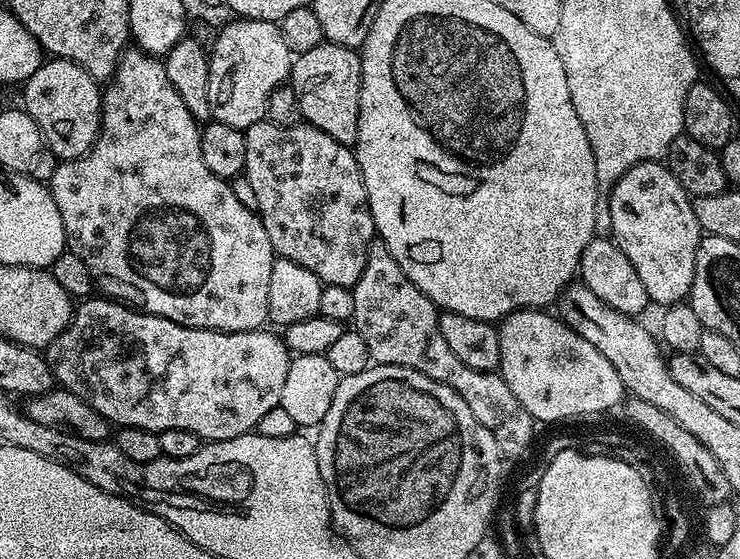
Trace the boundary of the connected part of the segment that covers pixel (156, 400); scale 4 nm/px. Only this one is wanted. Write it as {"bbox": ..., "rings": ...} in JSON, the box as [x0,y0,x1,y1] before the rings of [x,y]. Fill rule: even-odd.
{"bbox":[46,298,290,442],"rings":[[[88,298],[75,305],[72,321],[64,327],[54,338],[54,342],[46,349],[47,359],[52,366],[52,375],[55,383],[61,388],[78,394],[78,398],[87,400],[108,419],[109,425],[122,428],[141,428],[159,433],[162,430],[190,430],[201,441],[215,442],[218,440],[229,440],[239,436],[249,435],[258,426],[269,410],[280,406],[282,398],[282,386],[286,383],[286,370],[290,353],[283,339],[269,330],[257,330],[254,332],[215,332],[209,328],[187,328],[178,322],[170,322],[161,316],[152,316],[149,312],[141,312],[123,302],[117,302],[111,298]]]}

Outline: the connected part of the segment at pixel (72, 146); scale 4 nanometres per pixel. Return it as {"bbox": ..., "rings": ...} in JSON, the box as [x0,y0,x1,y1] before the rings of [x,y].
{"bbox":[22,58,102,161],"rings":[[[48,58],[38,66],[38,70],[34,70],[34,74],[30,74],[28,80],[23,81],[22,88],[24,88],[22,107],[25,112],[32,115],[34,122],[38,122],[38,130],[42,130],[48,149],[53,152],[57,161],[84,159],[91,150],[92,143],[100,136],[102,88],[96,79],[74,62]]]}

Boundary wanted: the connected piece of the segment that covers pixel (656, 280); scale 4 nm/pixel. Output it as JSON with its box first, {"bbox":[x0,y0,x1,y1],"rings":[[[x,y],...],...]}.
{"bbox":[606,160,701,306],"rings":[[[647,160],[622,174],[615,186],[607,193],[606,207],[612,223],[611,239],[630,258],[630,266],[638,270],[638,278],[642,278],[642,286],[646,286],[646,294],[653,305],[667,306],[679,304],[689,299],[694,282],[694,262],[698,254],[698,242],[701,238],[700,223],[694,218],[692,209],[693,197],[674,178],[667,163]]]}

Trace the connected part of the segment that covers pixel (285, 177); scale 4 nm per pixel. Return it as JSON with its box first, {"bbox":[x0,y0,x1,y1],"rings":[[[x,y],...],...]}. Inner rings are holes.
{"bbox":[242,118,377,289],"rings":[[[265,118],[243,129],[243,134],[246,138],[246,166],[242,174],[254,190],[255,211],[262,226],[266,226],[266,238],[270,238],[273,253],[281,260],[306,266],[310,274],[318,274],[323,285],[352,289],[358,278],[362,278],[362,270],[366,270],[368,248],[377,239],[355,151],[347,144],[334,142],[330,134],[322,134],[322,130],[313,124],[303,122],[294,126],[278,126]]]}

